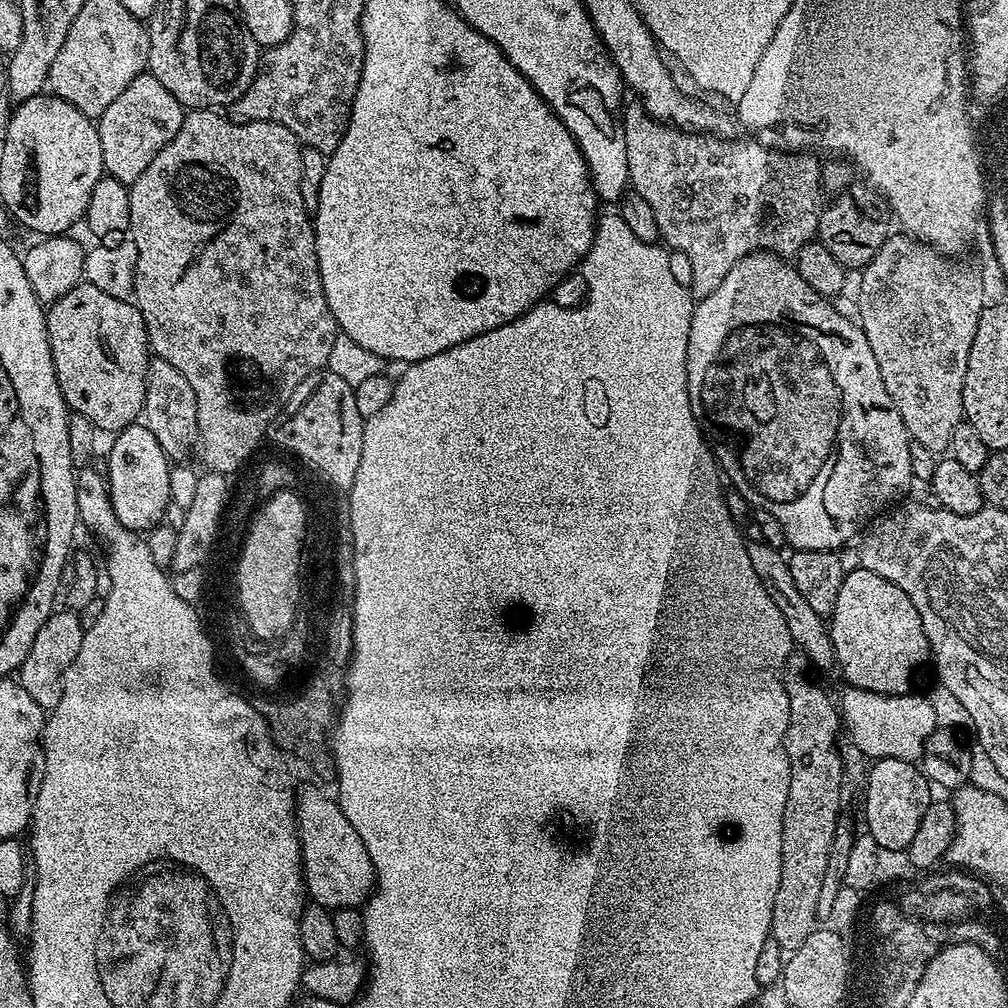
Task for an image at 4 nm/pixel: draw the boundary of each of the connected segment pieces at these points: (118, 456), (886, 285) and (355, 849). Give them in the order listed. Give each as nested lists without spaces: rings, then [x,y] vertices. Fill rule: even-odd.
[[[133,422],[127,428],[115,433],[112,449],[108,452],[108,468],[106,479],[108,481],[108,497],[112,500],[114,514],[118,514],[118,522],[130,530],[144,534],[149,528],[155,528],[165,519],[164,511],[170,508],[170,457],[164,453],[158,438],[150,434],[150,430],[143,423]]]
[[[907,234],[899,235],[889,235],[872,261],[859,273],[858,323],[870,342],[870,350],[874,350],[882,382],[902,414],[909,437],[934,454],[940,454],[947,449],[954,426],[964,420],[964,375],[970,346],[974,342],[974,330],[978,330],[978,318],[986,306],[984,280],[974,265],[959,264],[954,260],[956,258],[949,258]]]
[[[316,784],[301,787],[296,793],[296,829],[300,835],[300,861],[304,867],[307,899],[329,910],[359,909],[375,889],[376,871],[362,838],[358,838],[358,830],[350,826],[350,818],[346,818],[339,803]]]

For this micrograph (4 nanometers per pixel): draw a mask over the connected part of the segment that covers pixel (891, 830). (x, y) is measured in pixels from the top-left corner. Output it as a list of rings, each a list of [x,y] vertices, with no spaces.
[[[880,758],[867,769],[866,785],[868,784],[868,793],[864,796],[864,820],[868,823],[866,828],[867,835],[878,842],[878,846],[885,853],[900,852],[903,853],[914,840],[918,831],[918,826],[922,823],[923,815],[934,801],[934,788],[927,776],[915,763],[910,761],[900,761],[898,758]]]

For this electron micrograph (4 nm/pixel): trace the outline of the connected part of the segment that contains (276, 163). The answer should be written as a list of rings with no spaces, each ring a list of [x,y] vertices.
[[[197,108],[189,111],[185,115],[182,126],[178,130],[178,134],[174,134],[174,138],[166,146],[162,146],[162,150],[158,150],[158,154],[154,158],[154,162],[150,162],[150,166],[146,166],[146,170],[142,170],[142,174],[130,185],[128,193],[130,194],[130,243],[136,248],[136,278],[134,281],[134,303],[140,309],[140,317],[144,320],[144,331],[148,333],[148,342],[151,351],[155,353],[159,359],[170,362],[170,366],[177,368],[185,378],[190,382],[192,389],[196,391],[197,409],[204,410],[209,408],[212,412],[228,412],[228,416],[236,424],[248,424],[245,428],[240,428],[231,436],[228,432],[216,428],[208,436],[208,444],[216,452],[224,452],[231,446],[232,440],[238,446],[248,445],[252,438],[257,435],[256,428],[252,424],[256,424],[260,420],[260,412],[264,412],[265,421],[271,422],[282,410],[282,406],[290,398],[290,394],[294,394],[296,387],[302,383],[311,372],[319,372],[325,367],[330,358],[330,346],[334,346],[338,335],[338,325],[334,314],[328,305],[328,299],[324,293],[322,286],[322,278],[320,277],[320,267],[318,266],[318,258],[316,257],[316,234],[314,231],[313,221],[303,205],[302,195],[299,189],[299,183],[304,173],[305,157],[300,157],[302,153],[302,145],[296,139],[296,135],[286,126],[282,126],[278,122],[270,122],[269,120],[246,120],[237,122],[235,119],[229,118],[227,115],[219,116],[219,111],[210,108]]]

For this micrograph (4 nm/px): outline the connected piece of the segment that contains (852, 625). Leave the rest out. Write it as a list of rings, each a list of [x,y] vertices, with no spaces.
[[[855,568],[844,573],[842,590],[838,590],[838,602],[834,602],[834,610],[830,617],[830,631],[836,664],[844,671],[849,685],[862,690],[876,691],[882,695],[906,695],[913,691],[912,679],[916,671],[930,660],[926,630],[922,630],[922,618],[918,618],[918,610],[914,610],[914,602],[906,598],[903,590],[898,590],[894,582],[886,582],[878,574],[865,568]]]

